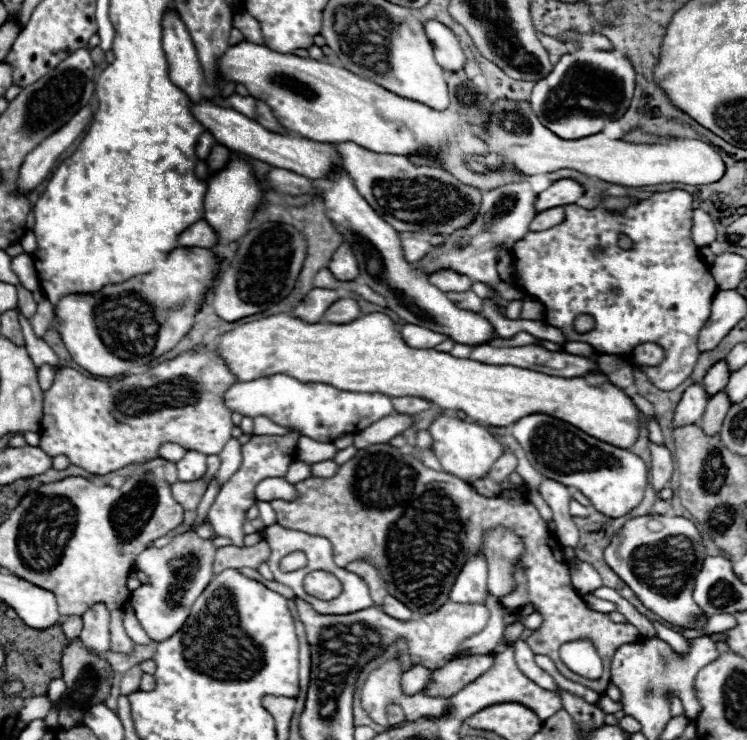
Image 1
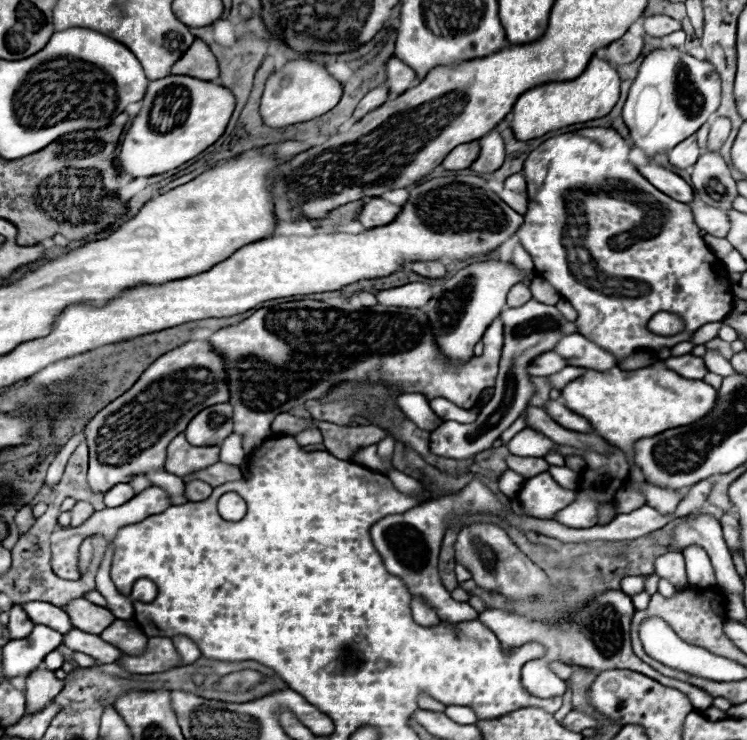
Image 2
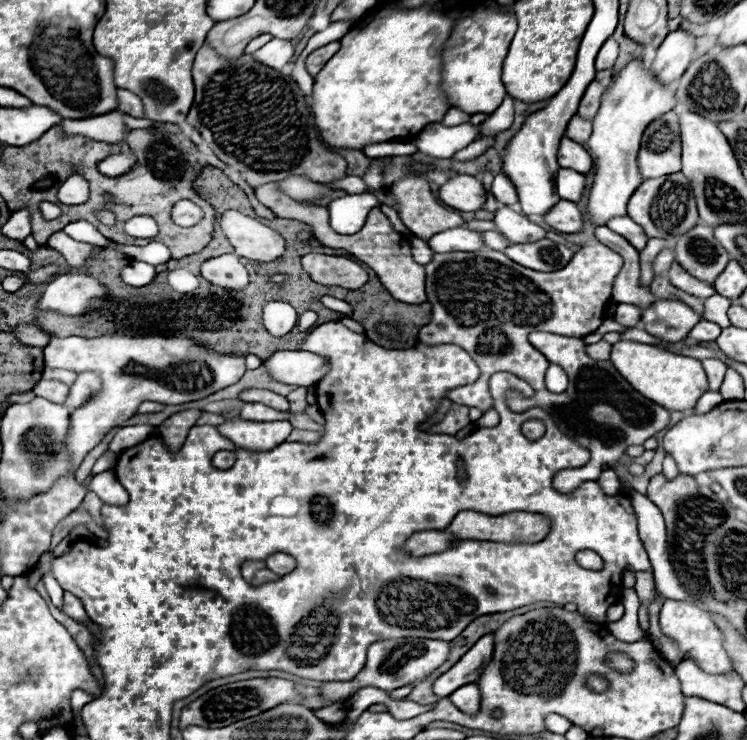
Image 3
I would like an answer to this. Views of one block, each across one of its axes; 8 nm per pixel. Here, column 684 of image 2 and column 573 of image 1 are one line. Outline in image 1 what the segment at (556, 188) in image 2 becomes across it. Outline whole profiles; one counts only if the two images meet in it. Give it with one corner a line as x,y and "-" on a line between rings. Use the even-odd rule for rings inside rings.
684,190
654,192
652,198
630,206
622,214
610,214
602,208
584,210
576,204
564,206
566,220
546,232
528,232
520,240
512,258
516,264
516,284
542,302
544,318
548,324
560,328
570,342
588,342
600,354
620,354
628,356
634,346
642,342
656,342
664,348
666,358
658,366
638,366
644,370
648,380
660,390
674,390
680,386
694,370
698,360
696,338
700,328
710,318
710,304
718,290
708,264
700,258
698,246
692,242
692,196
-
618,234
628,234
632,240
630,250
618,246
-
578,314
590,314
594,318
594,328
590,332
576,332
574,318

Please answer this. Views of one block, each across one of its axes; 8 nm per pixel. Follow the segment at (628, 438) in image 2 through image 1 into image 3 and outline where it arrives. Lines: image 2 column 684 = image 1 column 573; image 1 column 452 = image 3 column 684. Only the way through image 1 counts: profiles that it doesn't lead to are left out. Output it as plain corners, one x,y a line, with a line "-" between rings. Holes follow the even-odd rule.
616,342
612,346
610,362
620,372
620,376
636,390
642,392
648,400
664,406
666,410
686,410
694,408
698,398
708,390
708,380
700,360
670,354
666,350
654,348
640,342

